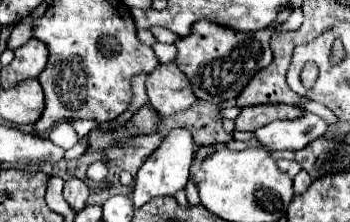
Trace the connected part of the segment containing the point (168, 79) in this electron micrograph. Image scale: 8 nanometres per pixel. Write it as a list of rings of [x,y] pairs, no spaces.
[[[173,61],[157,65],[147,75],[145,89],[149,103],[163,117],[185,111],[197,101],[187,75],[183,75]]]

